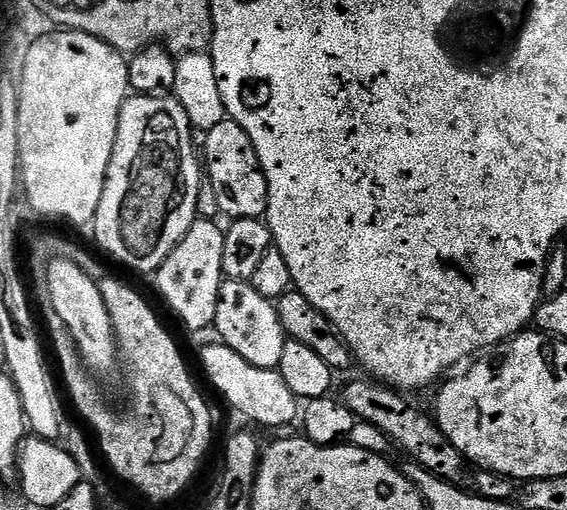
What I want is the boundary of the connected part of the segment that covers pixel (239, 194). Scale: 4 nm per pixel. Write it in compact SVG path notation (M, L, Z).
M228 116L207 130L207 148L203 151L203 174L207 179L208 189L215 192L215 200L219 200L221 214L227 216L226 219L264 219L269 203L267 176L263 176L259 156L255 156L255 144L251 144L251 136L247 136L247 132L239 128L239 124L235 124Z

